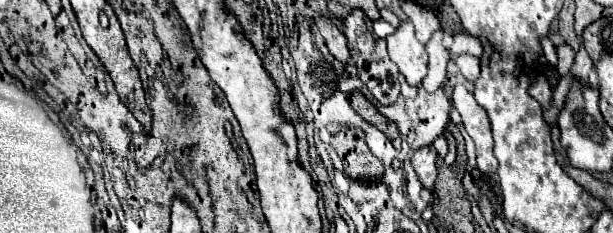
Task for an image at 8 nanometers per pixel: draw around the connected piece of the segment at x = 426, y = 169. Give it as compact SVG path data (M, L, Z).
M423 146L423 148L415 150L415 154L411 158L411 164L413 164L421 184L429 190L433 188L433 182L437 178L437 160L439 160L439 156L433 146Z

